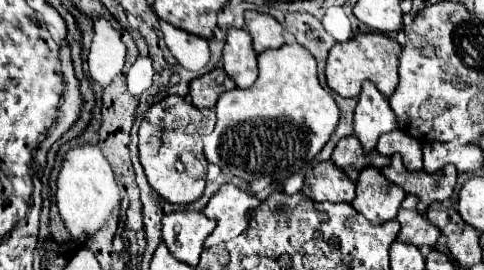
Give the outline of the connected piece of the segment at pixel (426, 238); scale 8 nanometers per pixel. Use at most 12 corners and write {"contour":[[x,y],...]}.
{"contour":[[407,194],[397,214],[399,240],[417,248],[435,246],[441,230],[417,212]]}

